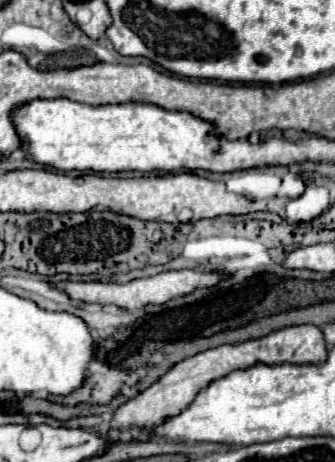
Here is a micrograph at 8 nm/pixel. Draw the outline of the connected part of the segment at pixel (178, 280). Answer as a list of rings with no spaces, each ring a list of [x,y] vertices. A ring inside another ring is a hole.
[[[178,270],[178,272],[164,272],[156,274],[150,278],[138,278],[128,284],[102,284],[102,282],[60,282],[54,284],[58,290],[66,292],[74,300],[86,302],[86,304],[116,304],[124,310],[136,310],[144,304],[164,304],[172,298],[184,296],[196,288],[202,286],[214,286],[222,280],[222,274],[212,274],[212,272],[198,272],[198,270]]]

